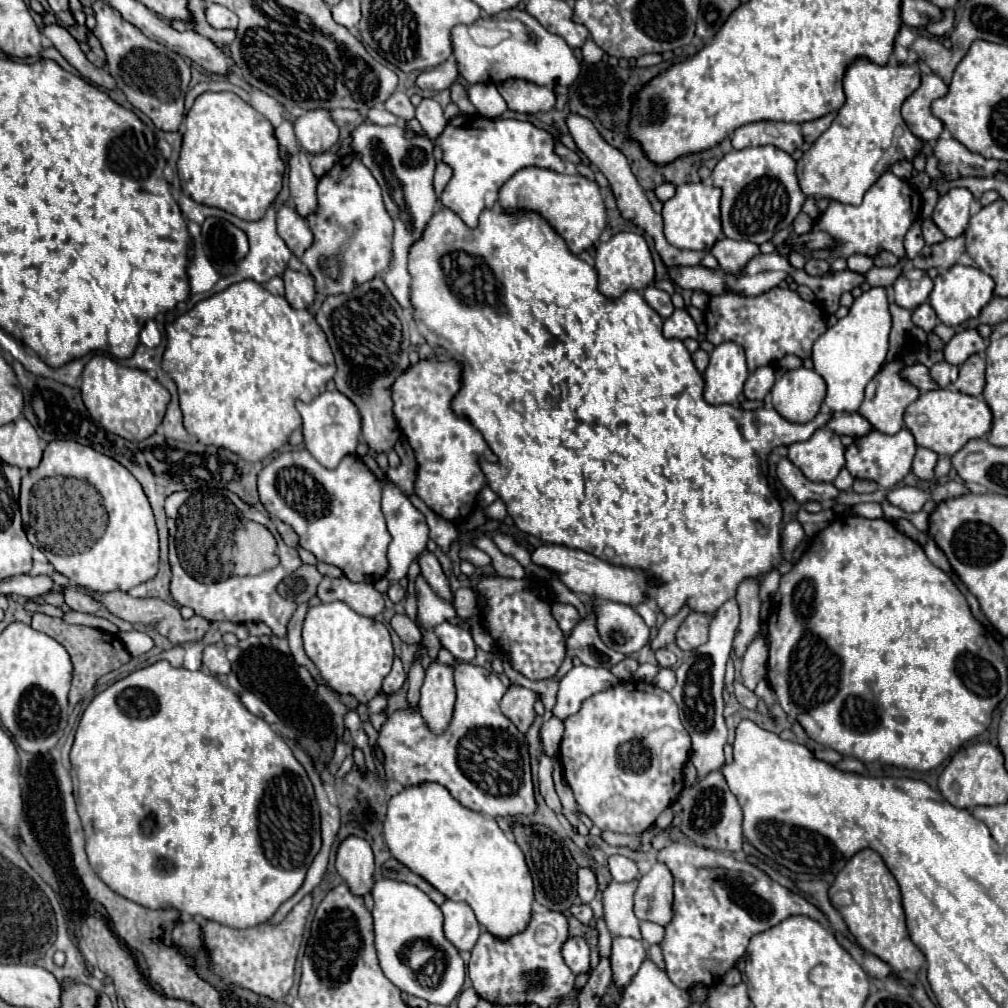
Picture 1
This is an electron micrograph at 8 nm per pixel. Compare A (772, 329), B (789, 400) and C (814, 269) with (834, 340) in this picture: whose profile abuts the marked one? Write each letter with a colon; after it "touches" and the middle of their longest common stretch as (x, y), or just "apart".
A: touches (816, 340)
B: touches (824, 383)
C: apart

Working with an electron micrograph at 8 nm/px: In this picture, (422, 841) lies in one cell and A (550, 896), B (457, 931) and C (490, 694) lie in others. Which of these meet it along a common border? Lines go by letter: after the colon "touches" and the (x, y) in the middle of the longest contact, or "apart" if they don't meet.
A: touches (526, 865)
B: touches (470, 907)
C: touches (452, 797)

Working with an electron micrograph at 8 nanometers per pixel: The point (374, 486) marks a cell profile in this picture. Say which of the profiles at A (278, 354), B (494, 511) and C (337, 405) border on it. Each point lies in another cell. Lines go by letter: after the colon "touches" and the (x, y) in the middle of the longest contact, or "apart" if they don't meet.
A: touches (278, 451)
B: apart
C: touches (323, 465)

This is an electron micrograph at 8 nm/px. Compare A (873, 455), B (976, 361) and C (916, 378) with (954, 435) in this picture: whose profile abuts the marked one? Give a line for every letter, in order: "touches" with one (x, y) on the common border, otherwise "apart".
A: touches (912, 435)
B: touches (966, 393)
C: touches (929, 390)

